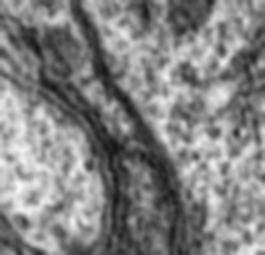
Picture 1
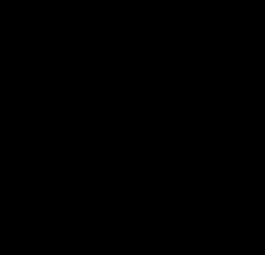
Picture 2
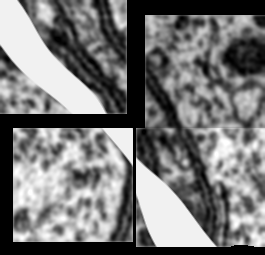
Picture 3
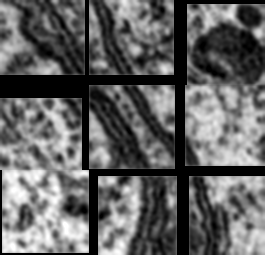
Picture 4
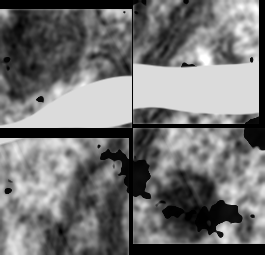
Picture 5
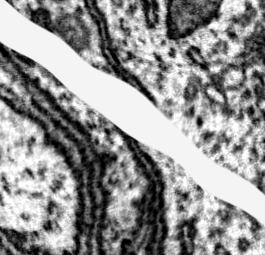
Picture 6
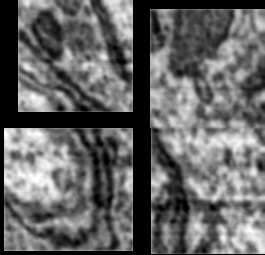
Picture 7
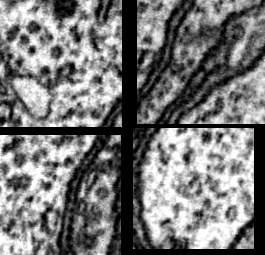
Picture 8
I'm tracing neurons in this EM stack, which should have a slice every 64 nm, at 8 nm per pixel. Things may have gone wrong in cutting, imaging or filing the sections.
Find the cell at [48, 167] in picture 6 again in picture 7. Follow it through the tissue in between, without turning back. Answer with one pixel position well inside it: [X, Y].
[37, 167]

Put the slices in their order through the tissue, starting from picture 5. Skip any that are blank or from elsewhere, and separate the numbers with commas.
5, 4, 3, 8, 1, 6, 7

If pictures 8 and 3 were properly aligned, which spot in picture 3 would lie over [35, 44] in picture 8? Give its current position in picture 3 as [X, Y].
[242, 51]

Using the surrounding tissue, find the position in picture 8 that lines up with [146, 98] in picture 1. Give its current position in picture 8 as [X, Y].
[107, 97]

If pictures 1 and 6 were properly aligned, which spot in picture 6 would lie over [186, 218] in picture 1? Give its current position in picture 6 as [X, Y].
[175, 234]

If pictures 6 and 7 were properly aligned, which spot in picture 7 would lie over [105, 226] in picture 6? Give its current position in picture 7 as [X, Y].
[123, 199]

